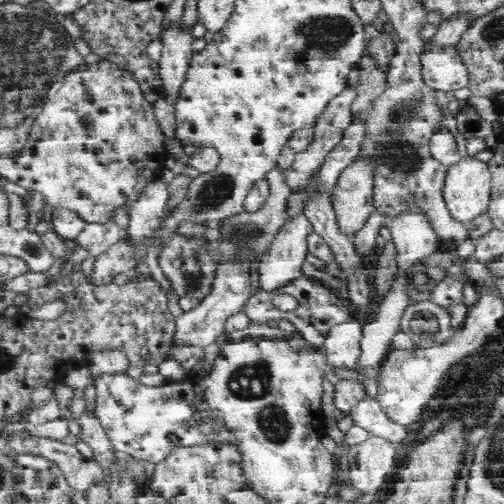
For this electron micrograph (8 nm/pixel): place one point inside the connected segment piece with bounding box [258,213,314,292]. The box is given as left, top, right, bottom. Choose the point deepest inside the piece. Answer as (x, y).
(283, 262)

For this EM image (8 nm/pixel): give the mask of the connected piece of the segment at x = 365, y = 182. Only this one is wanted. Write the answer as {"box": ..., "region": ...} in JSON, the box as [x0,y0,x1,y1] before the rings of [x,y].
{"box":[331,158,376,236],"region":[[[356,158],[340,174],[331,195],[340,233],[355,236],[376,211],[370,163]]]}

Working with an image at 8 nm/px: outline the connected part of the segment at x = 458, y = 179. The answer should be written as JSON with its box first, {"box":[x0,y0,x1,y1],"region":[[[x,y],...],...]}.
{"box":[443,156,491,224],"region":[[[475,156],[447,167],[443,197],[456,220],[465,224],[488,212],[491,178],[489,164]]]}

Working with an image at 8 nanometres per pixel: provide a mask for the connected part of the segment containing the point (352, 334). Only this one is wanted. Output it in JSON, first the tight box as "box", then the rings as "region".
{"box":[322,315,362,370],"region":[[[353,315],[349,322],[334,326],[322,348],[332,367],[353,370],[361,356],[362,319]]]}

